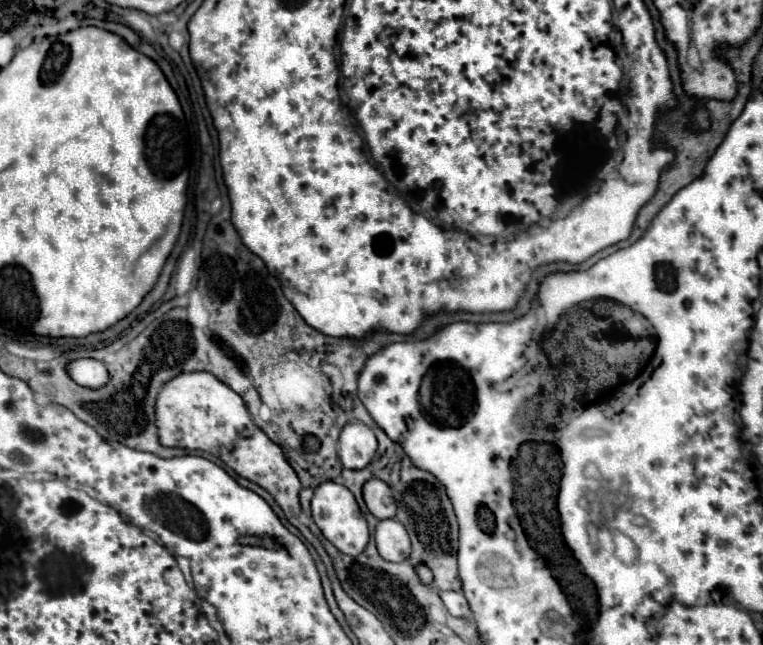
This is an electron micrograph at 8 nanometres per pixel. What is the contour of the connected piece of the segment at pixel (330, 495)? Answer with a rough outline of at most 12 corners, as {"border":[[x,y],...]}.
{"border":[[321,483],[311,501],[313,521],[345,555],[369,541],[353,493]]}

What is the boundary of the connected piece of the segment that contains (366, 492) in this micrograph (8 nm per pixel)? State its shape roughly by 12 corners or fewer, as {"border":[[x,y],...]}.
{"border":[[377,477],[363,485],[367,509],[377,519],[395,517],[391,487]]}

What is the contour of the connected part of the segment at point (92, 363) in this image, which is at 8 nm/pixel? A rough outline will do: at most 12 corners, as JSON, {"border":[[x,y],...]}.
{"border":[[75,359],[65,369],[83,387],[103,387],[107,369],[97,359]]}

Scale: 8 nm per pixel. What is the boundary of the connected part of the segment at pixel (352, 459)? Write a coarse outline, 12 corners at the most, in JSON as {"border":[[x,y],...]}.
{"border":[[347,423],[339,435],[345,469],[363,469],[377,451],[373,431]]}

